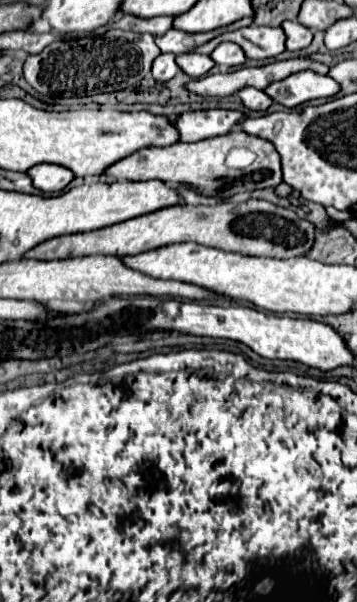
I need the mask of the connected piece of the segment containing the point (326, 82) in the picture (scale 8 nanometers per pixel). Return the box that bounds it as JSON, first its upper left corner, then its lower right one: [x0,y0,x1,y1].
[265,71,339,107]

